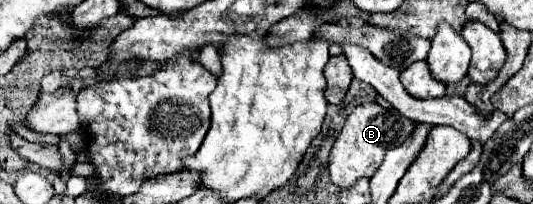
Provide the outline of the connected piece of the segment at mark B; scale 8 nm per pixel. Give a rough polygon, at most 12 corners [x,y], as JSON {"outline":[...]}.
{"outline":[[379,103],[351,111],[329,171],[337,187],[371,179],[413,121]]}

